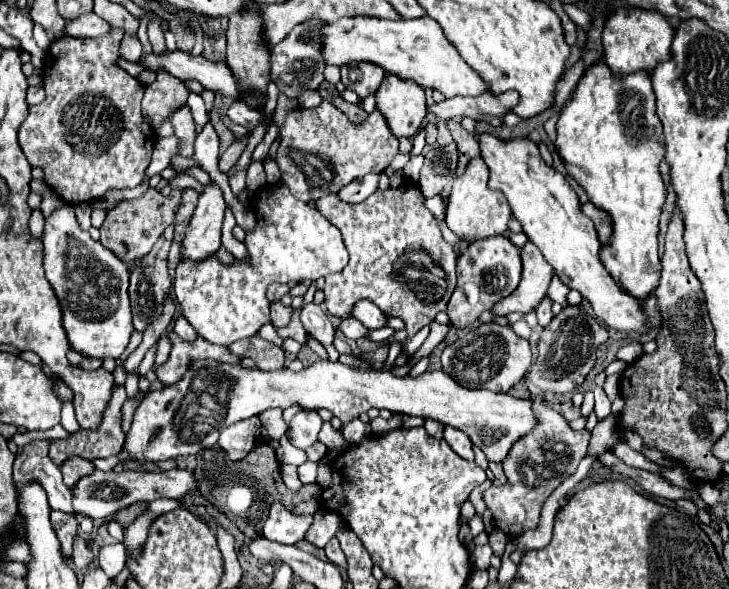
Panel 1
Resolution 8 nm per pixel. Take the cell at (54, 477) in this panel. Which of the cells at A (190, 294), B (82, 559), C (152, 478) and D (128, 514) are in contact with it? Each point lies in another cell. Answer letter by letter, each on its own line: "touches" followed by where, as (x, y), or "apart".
A: apart
B: apart
C: touches (71, 500)
D: apart

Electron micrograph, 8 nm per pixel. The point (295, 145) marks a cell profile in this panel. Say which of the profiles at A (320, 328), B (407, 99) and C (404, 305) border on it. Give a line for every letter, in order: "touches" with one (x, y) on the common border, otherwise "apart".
A: apart
B: touches (387, 123)
C: touches (326, 194)

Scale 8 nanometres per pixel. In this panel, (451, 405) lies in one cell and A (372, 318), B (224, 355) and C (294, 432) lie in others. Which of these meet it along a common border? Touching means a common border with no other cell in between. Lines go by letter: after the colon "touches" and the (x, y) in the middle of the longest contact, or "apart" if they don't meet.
A: apart
B: touches (201, 359)
C: touches (308, 409)

